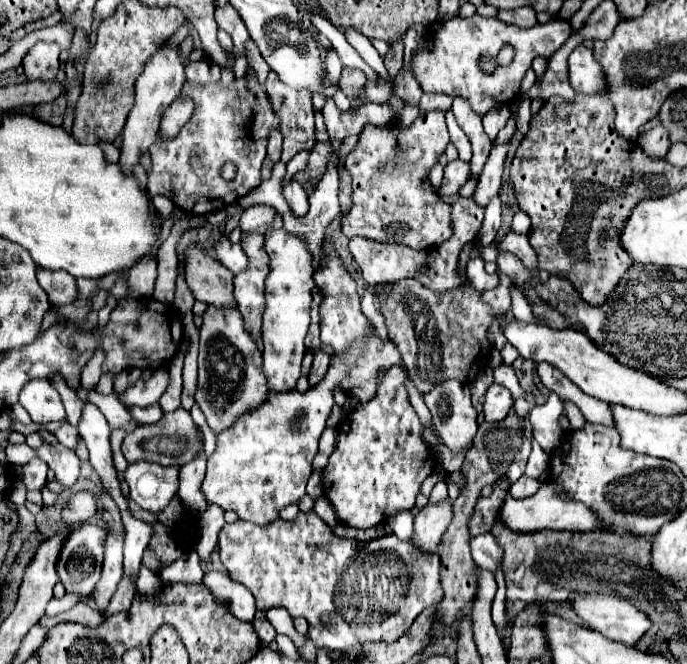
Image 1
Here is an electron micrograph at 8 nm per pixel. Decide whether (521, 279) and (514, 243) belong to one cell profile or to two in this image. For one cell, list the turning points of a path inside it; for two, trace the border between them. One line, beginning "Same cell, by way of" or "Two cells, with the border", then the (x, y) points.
Two cells, with the border (502, 251), (509, 251), (515, 254), (522, 260), (523, 264), (527, 267), (527, 269), (530, 269), (533, 272)

